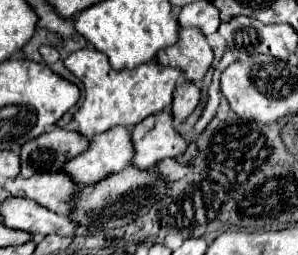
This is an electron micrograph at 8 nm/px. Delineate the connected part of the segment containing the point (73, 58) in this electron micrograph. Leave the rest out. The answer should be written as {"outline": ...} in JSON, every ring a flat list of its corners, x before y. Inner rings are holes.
{"outline":[[84,48,80,52,70,54,64,60,64,66,84,84,84,102,78,108,78,112,72,116,72,122,76,132,88,140,114,126,132,128,144,118,168,110,172,102,174,86,184,80,180,70,164,68,158,66,156,62,148,62,138,68,122,70,122,72,110,70,106,56,98,54,98,50,94,48]]}

